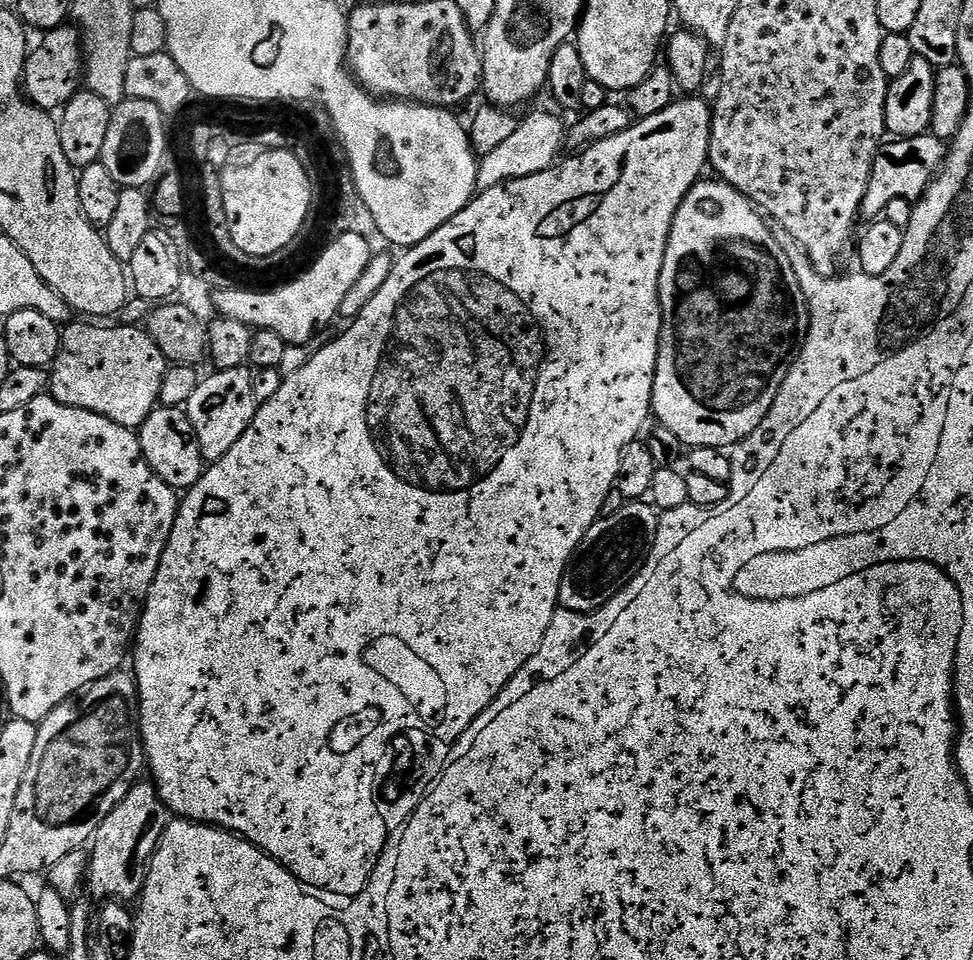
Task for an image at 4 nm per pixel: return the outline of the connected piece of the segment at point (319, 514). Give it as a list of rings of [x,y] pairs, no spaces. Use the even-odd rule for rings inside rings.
[[[676,98],[676,99],[673,99],[673,101],[672,101],[672,104],[671,104],[671,105],[670,105],[670,106],[666,106],[666,110],[662,110],[662,111],[661,111],[661,112],[659,112],[659,113],[658,113],[658,114],[650,114],[650,115],[649,115],[649,116],[645,116],[645,117],[643,117],[643,118],[640,118],[640,119],[637,119],[637,120],[636,120],[636,121],[635,121],[635,123],[633,123],[633,125],[632,125],[632,127],[631,127],[631,128],[627,128],[627,130],[626,130],[626,131],[624,131],[624,132],[623,132],[623,133],[622,133],[622,134],[614,134],[614,135],[613,135],[613,136],[611,136],[611,137],[610,137],[610,138],[606,138],[606,139],[605,139],[605,140],[599,140],[599,141],[598,141],[598,142],[597,142],[597,143],[596,143],[596,144],[590,144],[590,145],[588,145],[588,147],[587,147],[587,148],[585,148],[585,149],[583,149],[583,151],[581,151],[581,152],[580,152],[580,153],[579,153],[579,154],[576,154],[576,155],[573,155],[573,156],[576,156],[576,157],[574,157],[574,158],[573,158],[573,160],[568,160],[568,161],[566,161],[566,162],[565,162],[565,164],[562,164],[562,162],[560,162],[560,163],[557,163],[557,164],[556,164],[556,165],[555,165],[555,166],[553,166],[553,167],[550,167],[550,168],[548,168],[548,169],[546,169],[546,170],[545,170],[545,171],[544,171],[544,172],[540,172],[540,173],[536,173],[536,174],[530,174],[530,175],[529,175],[529,176],[528,176],[528,177],[519,177],[519,178],[517,178],[517,180],[508,180],[508,181],[506,181],[506,182],[504,182],[504,183],[502,183],[502,184],[499,184],[499,185],[498,185],[498,186],[494,186],[494,187],[493,187],[493,188],[484,188],[484,189],[483,189],[483,191],[481,191],[481,192],[480,192],[480,193],[479,193],[479,195],[477,195],[477,196],[476,196],[476,197],[475,197],[475,198],[474,198],[474,199],[472,199],[472,201],[471,201],[471,202],[470,202],[470,203],[469,203],[469,204],[468,204],[468,205],[467,205],[467,206],[465,206],[465,207],[464,207],[464,209],[462,209],[462,210],[461,210],[461,211],[460,211],[460,212],[459,212],[459,213],[458,213],[458,214],[454,214],[454,218],[450,218],[450,222],[449,222],[449,223],[448,223],[448,224],[444,224],[444,225],[442,225],[442,226],[441,226],[441,227],[440,227],[440,228],[439,228],[439,229],[438,229],[438,230],[434,230],[434,234],[430,234],[430,238],[426,238],[426,239],[425,239],[425,240],[423,240],[423,241],[422,241],[422,242],[418,242],[418,243],[417,243],[417,244],[415,244],[415,246],[413,246],[413,248],[410,248],[410,249],[407,249],[407,250],[404,250],[404,251],[401,251],[401,252],[400,252],[400,253],[399,253],[399,255],[400,255],[400,257],[399,257],[399,256],[398,256],[398,255],[397,255],[397,256],[396,256],[396,257],[395,257],[395,260],[394,260],[394,263],[393,263],[393,266],[392,266],[392,269],[391,269],[391,270],[390,270],[390,278],[386,278],[386,282],[382,282],[382,290],[378,290],[378,294],[374,294],[374,298],[370,298],[370,302],[366,302],[366,306],[365,306],[365,307],[364,307],[364,309],[363,309],[363,310],[361,310],[361,312],[359,312],[359,314],[357,314],[357,315],[356,315],[356,317],[355,317],[355,318],[354,318],[354,319],[353,319],[353,320],[352,320],[352,321],[351,321],[351,323],[349,323],[349,324],[352,324],[352,325],[350,325],[350,326],[349,326],[349,328],[348,328],[348,329],[346,329],[346,330],[345,330],[345,332],[344,332],[344,333],[342,333],[342,334],[341,334],[341,336],[340,336],[340,337],[338,337],[338,338],[337,338],[337,340],[332,340],[332,341],[330,341],[330,342],[329,342],[329,344],[328,344],[328,345],[326,345],[326,346],[325,346],[325,348],[320,348],[320,349],[318,349],[318,350],[317,350],[317,348],[316,348],[316,349],[315,349],[315,351],[313,351],[313,352],[312,352],[312,353],[311,353],[311,356],[310,356],[310,358],[309,358],[309,360],[308,360],[308,361],[307,361],[307,362],[306,362],[306,364],[305,364],[305,365],[304,365],[304,366],[302,366],[302,368],[301,368],[301,369],[300,369],[300,370],[298,370],[298,372],[297,372],[297,373],[294,373],[294,374],[290,374],[290,375],[289,375],[289,376],[284,376],[284,377],[283,377],[283,384],[282,384],[282,386],[281,386],[281,389],[280,389],[280,390],[278,390],[278,394],[276,394],[276,395],[274,395],[274,398],[270,398],[270,400],[269,400],[269,401],[266,401],[266,402],[264,402],[264,403],[261,403],[261,404],[260,404],[260,405],[259,405],[259,407],[257,407],[257,409],[256,409],[256,417],[255,417],[255,418],[254,418],[254,422],[250,422],[250,426],[249,426],[249,427],[248,427],[248,429],[247,429],[247,430],[246,430],[246,434],[242,434],[242,438],[238,438],[238,442],[234,442],[234,450],[230,450],[230,454],[226,454],[226,455],[225,455],[225,456],[224,456],[224,457],[222,457],[222,458],[221,458],[221,460],[218,460],[218,461],[215,461],[215,463],[213,463],[213,464],[212,464],[212,465],[211,465],[211,466],[208,466],[208,467],[205,467],[205,470],[204,470],[204,473],[203,473],[203,474],[202,474],[202,478],[201,478],[201,479],[200,479],[200,480],[199,480],[199,481],[198,481],[198,482],[197,482],[197,484],[195,484],[195,485],[194,485],[194,487],[192,487],[192,488],[189,488],[189,489],[187,489],[187,491],[185,491],[185,492],[184,492],[184,493],[183,493],[183,496],[182,496],[182,499],[181,499],[181,500],[180,500],[180,501],[179,501],[179,504],[178,504],[178,507],[177,507],[177,510],[176,510],[176,521],[175,521],[175,522],[174,522],[174,526],[173,526],[173,527],[172,527],[172,533],[171,533],[171,534],[170,534],[170,538],[169,538],[169,539],[168,539],[168,541],[167,541],[167,542],[166,542],[166,550],[165,550],[165,551],[164,551],[164,553],[163,553],[163,554],[162,554],[162,562],[161,562],[161,563],[160,563],[160,565],[159,565],[159,566],[158,566],[158,574],[154,574],[154,582],[153,582],[153,583],[152,583],[152,585],[151,585],[151,586],[150,586],[150,594],[149,594],[149,595],[148,595],[148,597],[147,597],[147,598],[146,598],[146,602],[145,602],[145,603],[144,603],[144,610],[143,610],[143,612],[141,612],[141,613],[140,613],[140,627],[139,627],[139,628],[137,628],[137,630],[136,630],[136,635],[135,635],[135,637],[134,637],[134,660],[135,660],[135,656],[136,656],[136,668],[135,668],[135,667],[134,667],[134,675],[135,675],[135,677],[136,677],[136,689],[138,689],[138,691],[139,691],[139,692],[140,692],[140,715],[139,715],[139,717],[138,717],[138,723],[139,723],[139,726],[140,726],[140,738],[141,738],[141,741],[142,741],[142,743],[143,743],[143,746],[144,746],[144,759],[145,759],[145,761],[146,761],[146,768],[147,768],[147,771],[149,771],[149,770],[150,770],[150,771],[152,771],[152,776],[150,776],[150,780],[151,780],[151,783],[153,783],[153,784],[155,784],[155,785],[156,785],[156,791],[157,791],[157,793],[158,793],[158,795],[159,795],[159,797],[160,797],[160,799],[161,799],[161,800],[163,800],[163,801],[164,801],[164,805],[165,805],[165,806],[166,806],[166,807],[168,807],[168,811],[169,811],[169,813],[172,813],[172,814],[175,814],[175,815],[176,815],[176,816],[177,816],[177,817],[180,817],[180,818],[183,818],[183,819],[185,819],[185,820],[191,820],[191,821],[193,821],[193,822],[195,822],[195,823],[198,823],[198,824],[211,824],[211,825],[212,825],[212,827],[214,827],[214,828],[225,828],[225,830],[226,830],[226,831],[228,831],[228,832],[234,832],[234,833],[236,833],[236,835],[238,835],[238,836],[242,836],[242,837],[244,837],[244,839],[246,839],[246,840],[249,840],[249,842],[250,842],[250,843],[251,843],[251,844],[253,844],[253,845],[254,845],[254,846],[258,846],[258,847],[259,847],[259,848],[260,848],[260,849],[261,849],[261,850],[262,850],[262,851],[263,851],[263,852],[265,852],[265,854],[267,854],[267,856],[273,856],[273,857],[274,857],[274,859],[275,859],[275,860],[276,860],[276,861],[278,861],[278,863],[280,863],[280,864],[281,864],[281,866],[283,866],[283,868],[285,868],[285,869],[286,869],[286,871],[287,871],[287,872],[289,872],[289,873],[290,873],[290,874],[294,874],[294,878],[298,878],[298,879],[299,879],[299,880],[300,880],[300,882],[301,882],[301,884],[303,884],[303,885],[305,885],[305,886],[307,886],[307,887],[308,887],[308,888],[309,888],[309,889],[312,889],[312,890],[315,890],[315,891],[316,891],[316,892],[317,892],[317,893],[320,893],[320,894],[327,894],[327,895],[328,895],[328,896],[329,896],[329,897],[332,897],[332,896],[345,896],[345,897],[344,897],[344,898],[351,898],[351,897],[354,897],[354,896],[356,896],[356,895],[358,895],[358,893],[360,893],[360,892],[361,892],[361,890],[363,890],[363,888],[364,888],[364,887],[366,887],[366,886],[367,886],[367,884],[368,884],[368,879],[369,879],[369,878],[371,878],[371,876],[372,876],[372,875],[373,875],[373,874],[374,874],[374,870],[375,870],[375,869],[376,869],[376,867],[377,867],[377,866],[378,866],[378,862],[379,862],[379,861],[380,861],[380,855],[382,855],[382,853],[383,853],[383,852],[384,852],[384,848],[385,848],[385,847],[386,847],[386,845],[388,845],[388,838],[389,838],[389,834],[388,834],[388,831],[387,831],[387,830],[386,830],[386,822],[382,822],[382,818],[381,818],[381,817],[380,817],[380,816],[379,816],[379,814],[378,814],[378,813],[377,813],[377,812],[376,812],[376,808],[372,808],[372,764],[376,764],[376,760],[380,760],[380,748],[384,748],[384,740],[388,740],[388,736],[392,736],[392,732],[396,732],[396,728],[405,728],[405,727],[406,727],[406,726],[411,726],[411,724],[417,724],[417,725],[418,725],[418,726],[438,726],[438,730],[439,730],[439,732],[441,732],[441,733],[442,733],[442,735],[443,735],[443,736],[444,736],[444,740],[452,740],[452,736],[456,736],[456,732],[466,732],[466,730],[467,730],[467,729],[468,729],[468,728],[469,728],[469,726],[470,726],[470,725],[471,725],[471,724],[473,724],[473,723],[474,723],[474,722],[475,722],[475,720],[476,720],[476,719],[477,719],[477,718],[478,718],[478,717],[480,717],[480,716],[481,716],[481,715],[482,715],[482,713],[484,713],[484,712],[485,712],[485,711],[486,711],[486,709],[488,709],[488,707],[490,707],[490,705],[491,705],[491,704],[493,704],[493,702],[494,702],[494,701],[495,701],[495,700],[497,700],[497,698],[499,698],[499,697],[500,697],[500,694],[501,694],[501,692],[503,692],[503,691],[505,691],[505,689],[507,689],[507,686],[508,686],[508,684],[509,684],[509,683],[510,683],[510,681],[511,681],[511,680],[512,680],[512,679],[513,679],[513,678],[514,678],[514,674],[518,674],[518,670],[522,670],[522,666],[526,666],[526,662],[530,662],[530,658],[534,658],[534,654],[535,654],[535,653],[536,653],[536,652],[537,652],[537,651],[538,651],[538,649],[540,649],[540,647],[541,647],[541,646],[542,646],[542,638],[546,638],[546,637],[547,637],[547,636],[548,636],[548,627],[549,627],[549,626],[550,626],[550,622],[551,622],[551,621],[552,621],[552,619],[553,619],[553,618],[554,618],[554,614],[555,614],[555,613],[556,613],[556,611],[557,611],[557,610],[558,610],[558,605],[559,605],[559,603],[560,603],[560,599],[559,599],[559,598],[558,598],[558,590],[559,590],[559,589],[560,589],[560,587],[561,587],[561,586],[562,586],[562,578],[563,578],[563,577],[564,577],[564,571],[565,571],[565,570],[566,570],[566,566],[567,566],[567,565],[568,565],[568,563],[569,563],[569,562],[570,562],[570,558],[571,558],[571,557],[572,557],[572,555],[573,555],[573,554],[574,554],[574,550],[575,550],[575,549],[576,549],[576,547],[578,547],[578,546],[579,546],[579,544],[580,544],[580,543],[581,543],[581,542],[582,542],[582,538],[583,538],[583,537],[584,537],[584,535],[585,535],[585,534],[586,534],[586,530],[590,530],[590,526],[594,526],[594,522],[595,522],[595,521],[596,521],[596,520],[598,520],[598,519],[600,519],[600,517],[601,517],[601,515],[602,515],[602,513],[603,513],[603,512],[604,512],[604,511],[605,511],[605,508],[604,508],[604,503],[606,503],[606,502],[607,502],[607,500],[608,500],[608,495],[610,495],[610,494],[611,494],[611,495],[613,495],[613,492],[614,492],[614,489],[615,489],[615,486],[616,486],[616,479],[617,479],[617,478],[618,478],[618,458],[622,458],[622,450],[626,450],[626,446],[627,446],[627,445],[628,445],[628,444],[629,444],[629,442],[631,442],[631,440],[634,440],[634,439],[637,439],[637,437],[639,437],[639,436],[640,436],[640,435],[641,435],[641,433],[640,433],[640,431],[642,431],[642,430],[643,430],[643,428],[644,428],[644,423],[646,423],[646,422],[647,422],[647,420],[648,420],[648,416],[649,416],[649,420],[650,420],[650,417],[651,417],[651,416],[652,416],[652,415],[653,415],[653,411],[652,411],[652,395],[653,395],[653,394],[654,394],[654,374],[655,374],[655,373],[656,373],[656,367],[657,367],[657,366],[658,366],[658,350],[659,350],[659,349],[660,349],[660,331],[661,331],[661,330],[662,330],[662,314],[661,314],[661,313],[660,313],[660,299],[659,299],[659,298],[658,298],[658,278],[659,278],[659,277],[660,277],[660,274],[661,274],[661,270],[662,270],[662,258],[663,258],[663,257],[664,257],[664,254],[665,254],[665,250],[666,250],[666,242],[667,242],[667,241],[668,241],[668,234],[669,234],[669,232],[670,232],[670,226],[671,226],[671,225],[672,225],[672,222],[673,222],[673,220],[674,220],[674,214],[675,214],[675,213],[676,213],[676,211],[677,211],[677,210],[678,210],[678,206],[679,206],[679,205],[680,205],[680,203],[681,203],[681,202],[682,202],[682,198],[684,198],[684,197],[685,197],[685,196],[686,196],[686,194],[687,194],[687,193],[688,193],[688,192],[689,192],[689,190],[690,190],[690,189],[691,189],[691,188],[692,188],[692,186],[693,186],[693,184],[695,184],[695,183],[697,183],[697,181],[699,181],[699,180],[700,180],[700,179],[701,179],[701,176],[702,176],[702,173],[700,173],[700,171],[702,171],[702,170],[703,170],[703,168],[706,168],[706,165],[707,165],[707,164],[708,164],[708,143],[709,143],[709,142],[710,142],[710,130],[711,130],[711,129],[712,129],[712,108],[711,108],[711,107],[710,107],[710,104],[709,104],[709,101],[708,101],[708,104],[707,104],[707,102],[706,102],[706,101],[704,101],[704,100],[692,100],[692,99],[696,99],[696,98],[684,98],[684,99],[688,99],[688,100],[680,100],[680,99],[681,99],[681,98]]]

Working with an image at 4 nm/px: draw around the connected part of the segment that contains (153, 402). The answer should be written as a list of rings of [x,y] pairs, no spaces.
[[[72,322],[61,331],[60,349],[56,362],[50,369],[50,395],[58,402],[71,408],[85,408],[99,416],[105,416],[123,428],[139,430],[153,410],[160,404],[162,384],[170,367],[162,350],[148,337],[140,326],[115,326],[116,328],[95,328],[95,323]]]

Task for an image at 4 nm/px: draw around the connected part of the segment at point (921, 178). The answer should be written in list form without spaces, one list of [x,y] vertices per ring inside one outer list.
[[[905,136],[892,138],[881,147],[872,163],[872,177],[864,194],[860,215],[865,221],[875,221],[894,198],[915,202],[923,195],[946,155],[945,145],[936,136]]]

